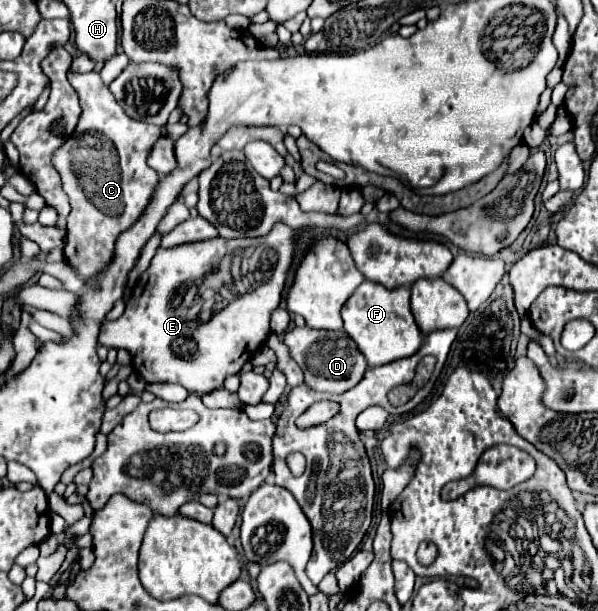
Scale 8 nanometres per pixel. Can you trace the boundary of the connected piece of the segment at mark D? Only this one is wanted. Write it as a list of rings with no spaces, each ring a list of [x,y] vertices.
[[[290,327],[284,335],[284,343],[290,349],[290,357],[304,371],[304,383],[314,391],[344,393],[360,383],[366,371],[366,359],[360,355],[356,343],[344,331],[322,331],[310,327]]]

